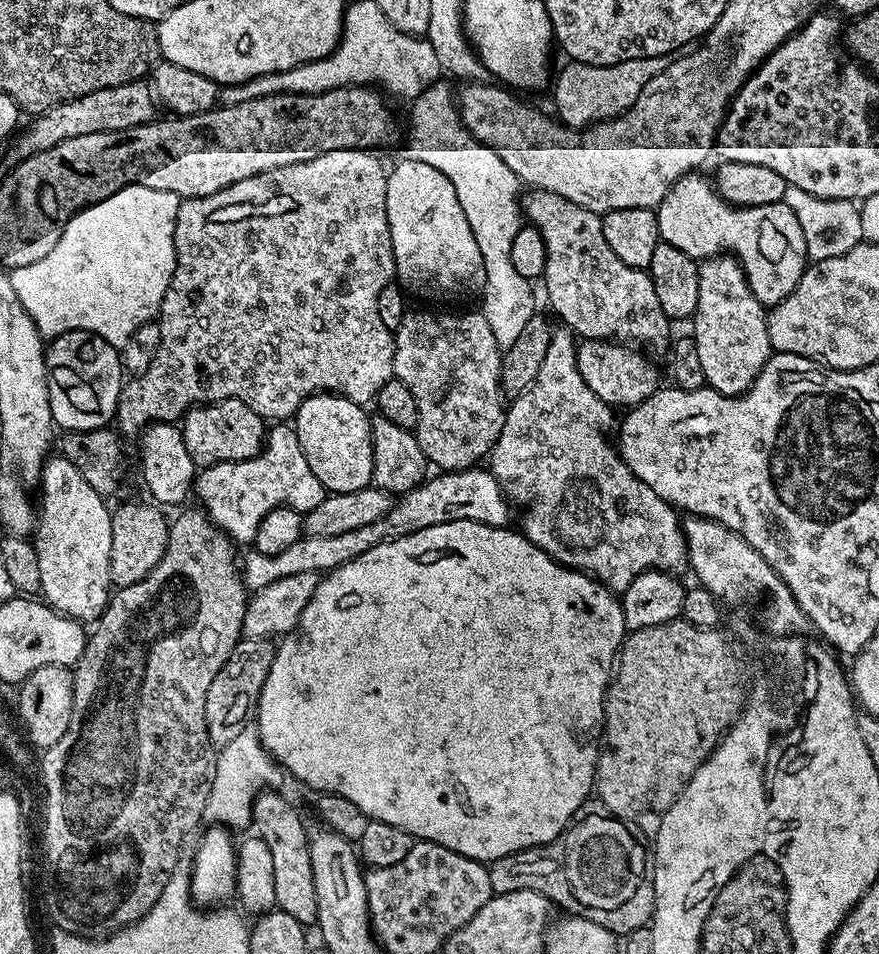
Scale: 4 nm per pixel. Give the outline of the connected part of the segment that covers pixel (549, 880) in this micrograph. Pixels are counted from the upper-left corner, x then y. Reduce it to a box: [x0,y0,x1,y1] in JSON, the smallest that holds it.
[487,847,656,937]

